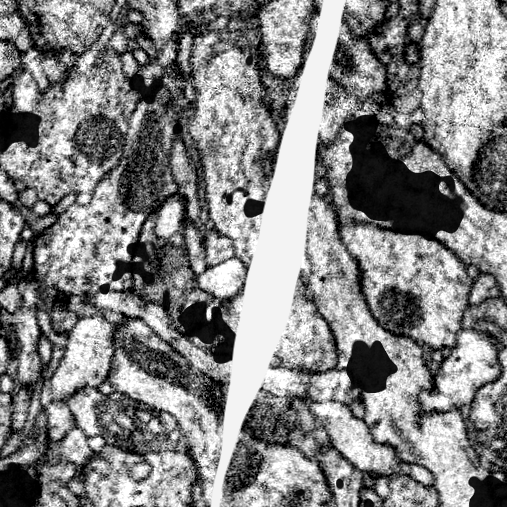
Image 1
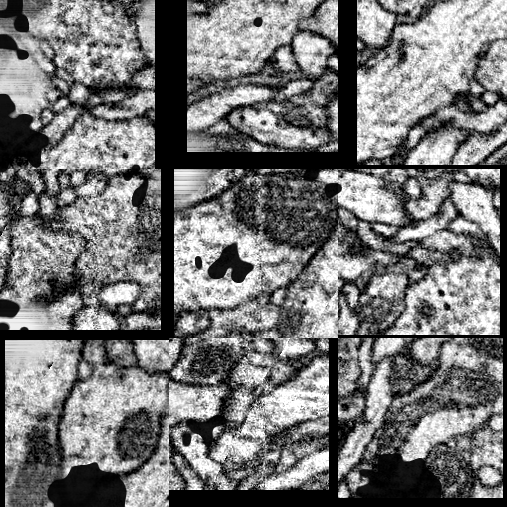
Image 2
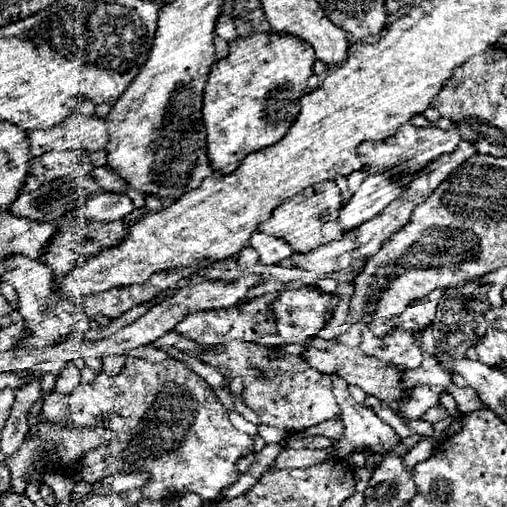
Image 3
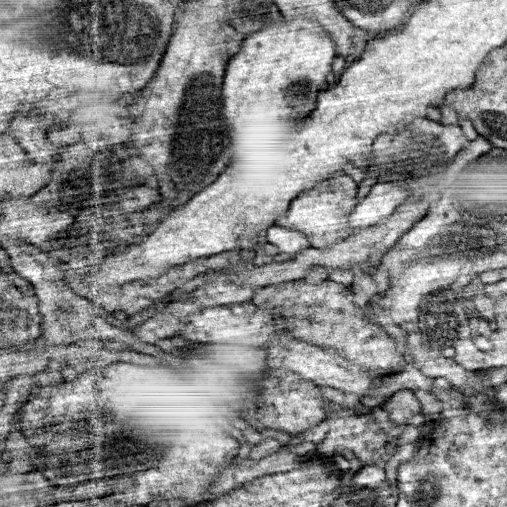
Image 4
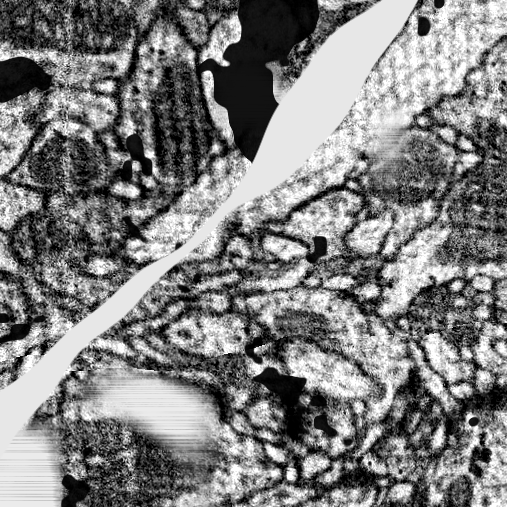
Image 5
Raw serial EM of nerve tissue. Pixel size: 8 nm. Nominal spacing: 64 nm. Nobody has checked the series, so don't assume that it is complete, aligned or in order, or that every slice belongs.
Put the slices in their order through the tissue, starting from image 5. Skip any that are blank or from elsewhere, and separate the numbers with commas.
5, 4, 3, 2, 1

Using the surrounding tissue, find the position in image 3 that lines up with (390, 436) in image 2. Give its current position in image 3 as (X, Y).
(368, 294)

